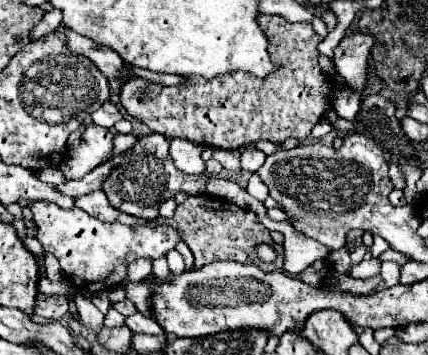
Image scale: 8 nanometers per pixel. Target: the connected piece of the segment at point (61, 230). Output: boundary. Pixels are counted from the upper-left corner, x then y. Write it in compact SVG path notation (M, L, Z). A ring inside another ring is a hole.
M29 201L29 209L33 219L39 227L37 239L47 253L53 253L65 277L79 289L91 295L111 289L113 285L123 285L127 291L127 299L133 301L137 311L149 319L153 319L153 295L157 281L151 277L145 281L131 283L127 277L127 269L133 261L147 257L151 261L165 257L171 249L181 243L181 231L175 227L161 225L161 227L147 227L147 225L121 225L121 223L103 223L81 209L61 209L55 203L47 201Z

